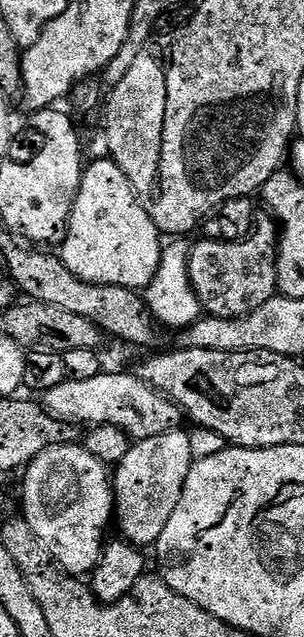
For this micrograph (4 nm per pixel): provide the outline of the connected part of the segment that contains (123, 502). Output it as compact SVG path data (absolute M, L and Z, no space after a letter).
M187 431L167 432L133 443L126 458L122 458L122 462L114 468L114 524L120 527L119 535L123 539L137 546L152 546L158 538L162 538L162 530L166 530L166 522L170 522L170 514L174 514L174 506L178 506L178 498L182 498L182 490L193 463Z

